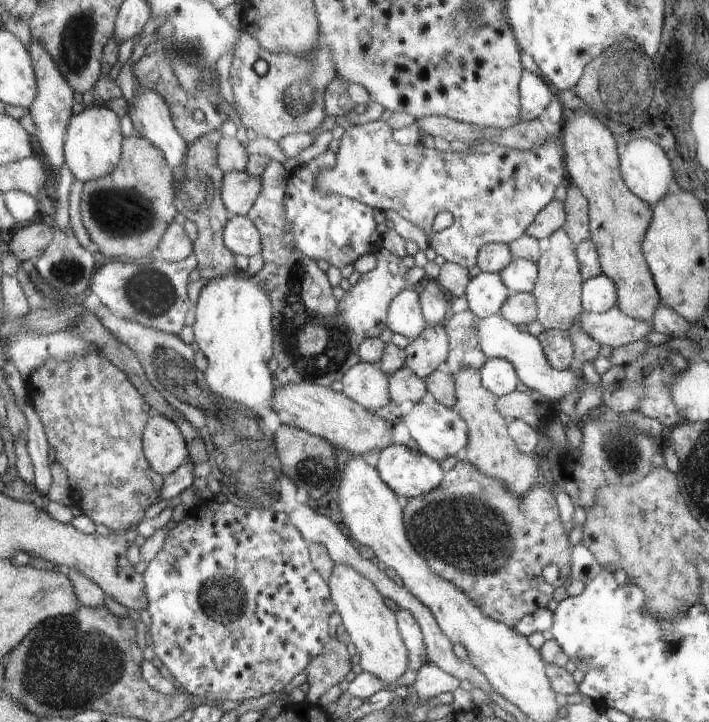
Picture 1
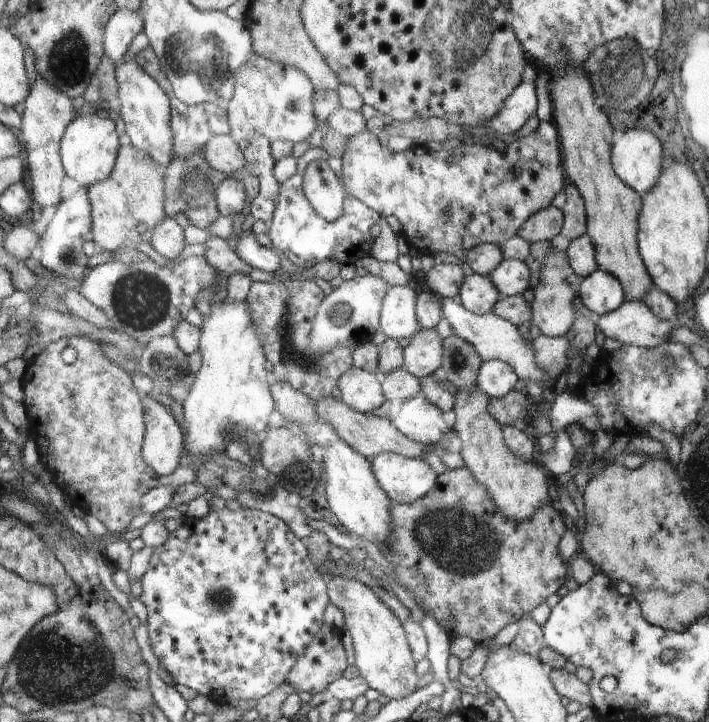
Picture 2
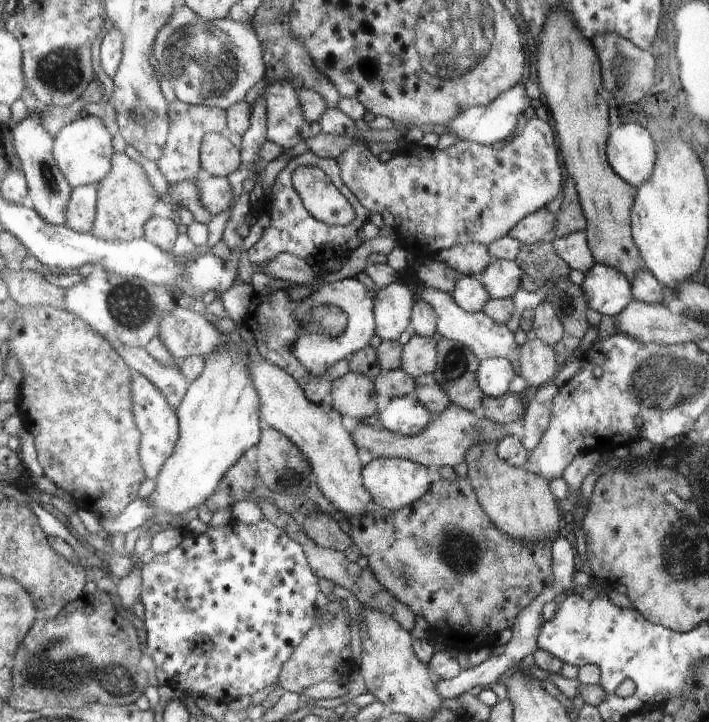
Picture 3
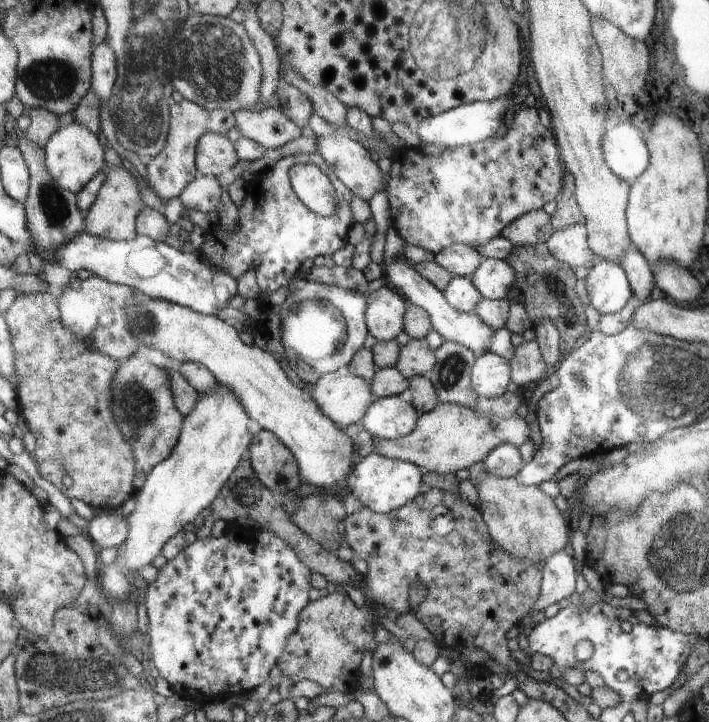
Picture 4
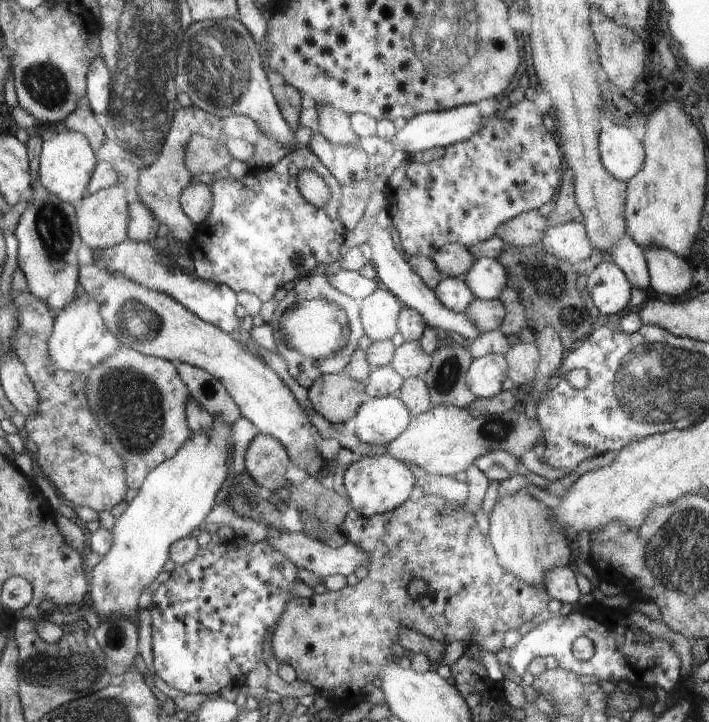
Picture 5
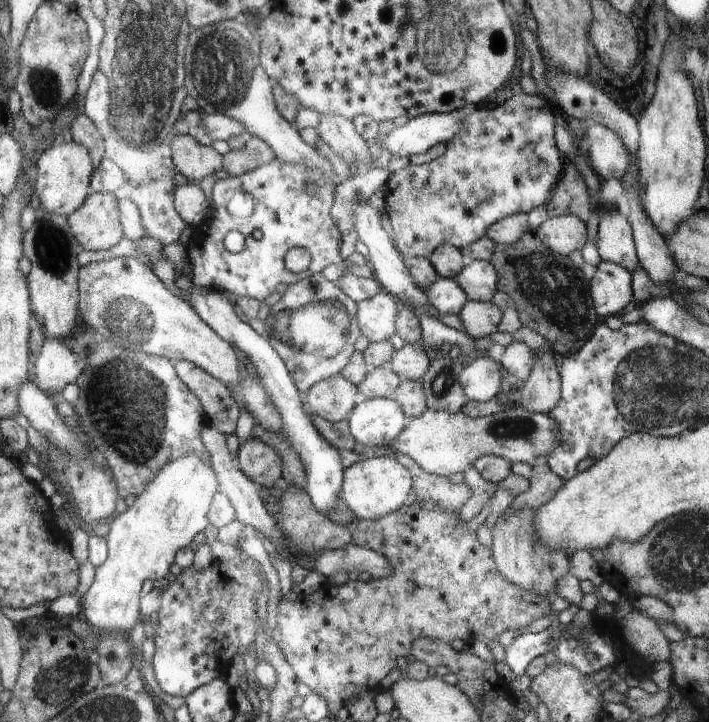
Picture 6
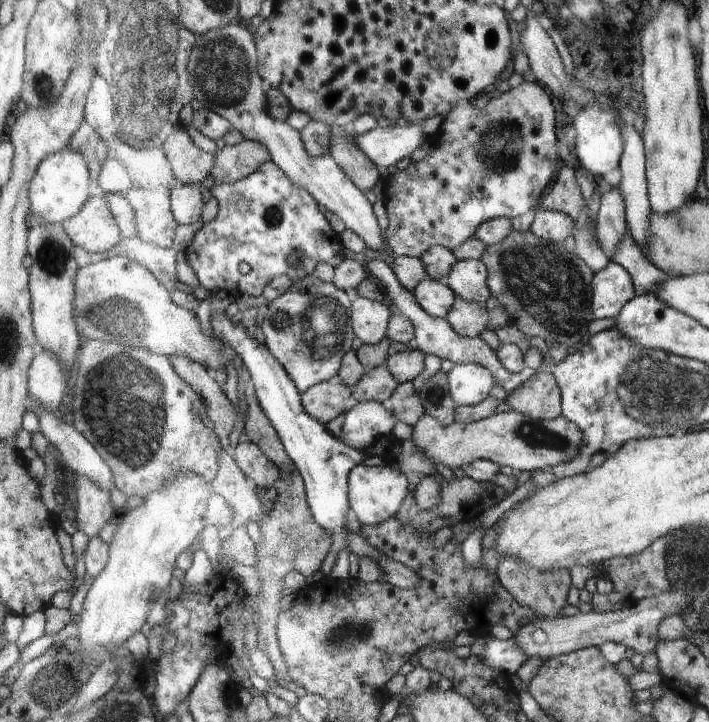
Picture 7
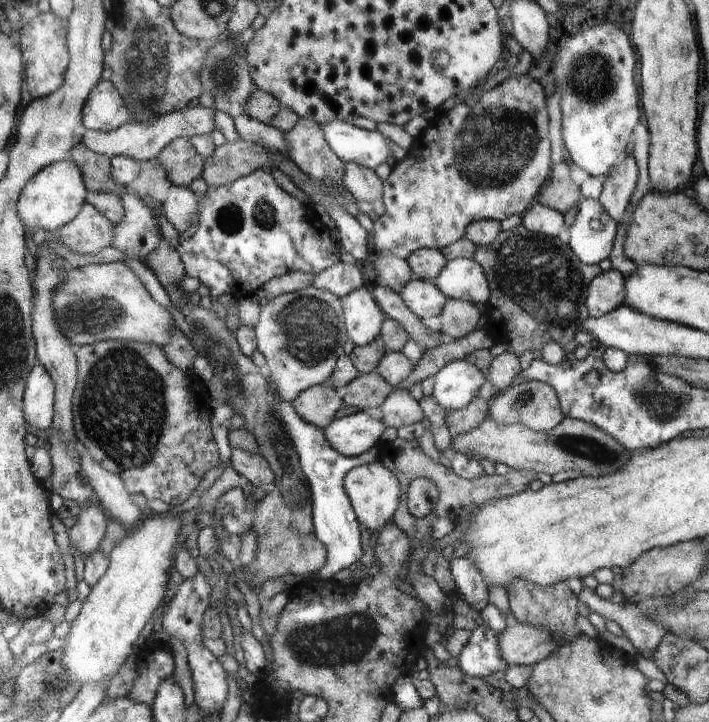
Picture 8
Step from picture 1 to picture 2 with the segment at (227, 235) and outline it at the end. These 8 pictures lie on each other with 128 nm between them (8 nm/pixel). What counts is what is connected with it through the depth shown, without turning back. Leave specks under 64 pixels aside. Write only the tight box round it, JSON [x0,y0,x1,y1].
[234,231,282,274]

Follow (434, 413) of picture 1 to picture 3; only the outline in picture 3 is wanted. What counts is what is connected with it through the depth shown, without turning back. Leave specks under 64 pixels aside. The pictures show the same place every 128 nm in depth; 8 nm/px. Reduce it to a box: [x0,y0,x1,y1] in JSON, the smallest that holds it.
[376,396,435,436]

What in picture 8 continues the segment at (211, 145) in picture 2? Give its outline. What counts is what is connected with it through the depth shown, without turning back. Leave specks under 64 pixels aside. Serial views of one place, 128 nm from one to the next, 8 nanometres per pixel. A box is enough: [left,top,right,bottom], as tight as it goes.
[159,137,203,187]

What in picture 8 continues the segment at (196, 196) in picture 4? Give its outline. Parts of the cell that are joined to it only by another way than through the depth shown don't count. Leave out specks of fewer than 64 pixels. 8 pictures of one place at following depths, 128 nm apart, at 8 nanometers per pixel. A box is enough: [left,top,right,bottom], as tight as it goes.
[160,186,196,234]

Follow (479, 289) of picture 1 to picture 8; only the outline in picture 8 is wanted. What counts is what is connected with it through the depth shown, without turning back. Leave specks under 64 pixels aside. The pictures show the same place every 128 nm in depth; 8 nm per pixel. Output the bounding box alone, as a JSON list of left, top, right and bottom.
[400,279,448,319]

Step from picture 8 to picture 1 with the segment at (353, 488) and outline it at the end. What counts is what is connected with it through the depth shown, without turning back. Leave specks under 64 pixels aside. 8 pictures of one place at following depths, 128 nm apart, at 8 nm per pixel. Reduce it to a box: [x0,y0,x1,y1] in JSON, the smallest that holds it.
[377,444,443,501]

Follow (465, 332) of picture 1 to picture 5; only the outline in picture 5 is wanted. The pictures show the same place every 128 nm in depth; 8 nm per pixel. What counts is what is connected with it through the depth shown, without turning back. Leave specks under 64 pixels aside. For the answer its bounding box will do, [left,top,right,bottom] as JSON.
[425,336,476,408]

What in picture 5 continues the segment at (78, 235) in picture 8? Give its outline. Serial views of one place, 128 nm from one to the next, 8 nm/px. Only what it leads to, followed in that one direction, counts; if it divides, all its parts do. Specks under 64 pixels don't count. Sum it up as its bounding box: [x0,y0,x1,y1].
[77,182,130,249]

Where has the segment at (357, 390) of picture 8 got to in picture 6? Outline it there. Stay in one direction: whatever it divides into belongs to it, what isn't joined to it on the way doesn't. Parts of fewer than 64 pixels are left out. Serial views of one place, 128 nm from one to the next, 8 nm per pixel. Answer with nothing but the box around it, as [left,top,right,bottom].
[357,367,400,399]

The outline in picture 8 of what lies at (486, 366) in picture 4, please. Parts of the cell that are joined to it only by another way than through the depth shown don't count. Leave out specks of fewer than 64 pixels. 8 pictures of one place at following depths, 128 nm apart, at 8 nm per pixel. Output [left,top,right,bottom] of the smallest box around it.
[432,359,484,412]

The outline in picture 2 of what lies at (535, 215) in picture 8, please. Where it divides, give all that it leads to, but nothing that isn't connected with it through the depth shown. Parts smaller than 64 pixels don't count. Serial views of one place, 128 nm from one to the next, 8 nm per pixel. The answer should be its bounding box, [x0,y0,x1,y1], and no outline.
[565,234,599,278]

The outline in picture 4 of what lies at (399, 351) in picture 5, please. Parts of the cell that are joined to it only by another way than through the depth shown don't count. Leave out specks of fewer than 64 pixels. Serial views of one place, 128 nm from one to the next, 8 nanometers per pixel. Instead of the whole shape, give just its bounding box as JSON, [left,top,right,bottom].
[396,338,435,380]

